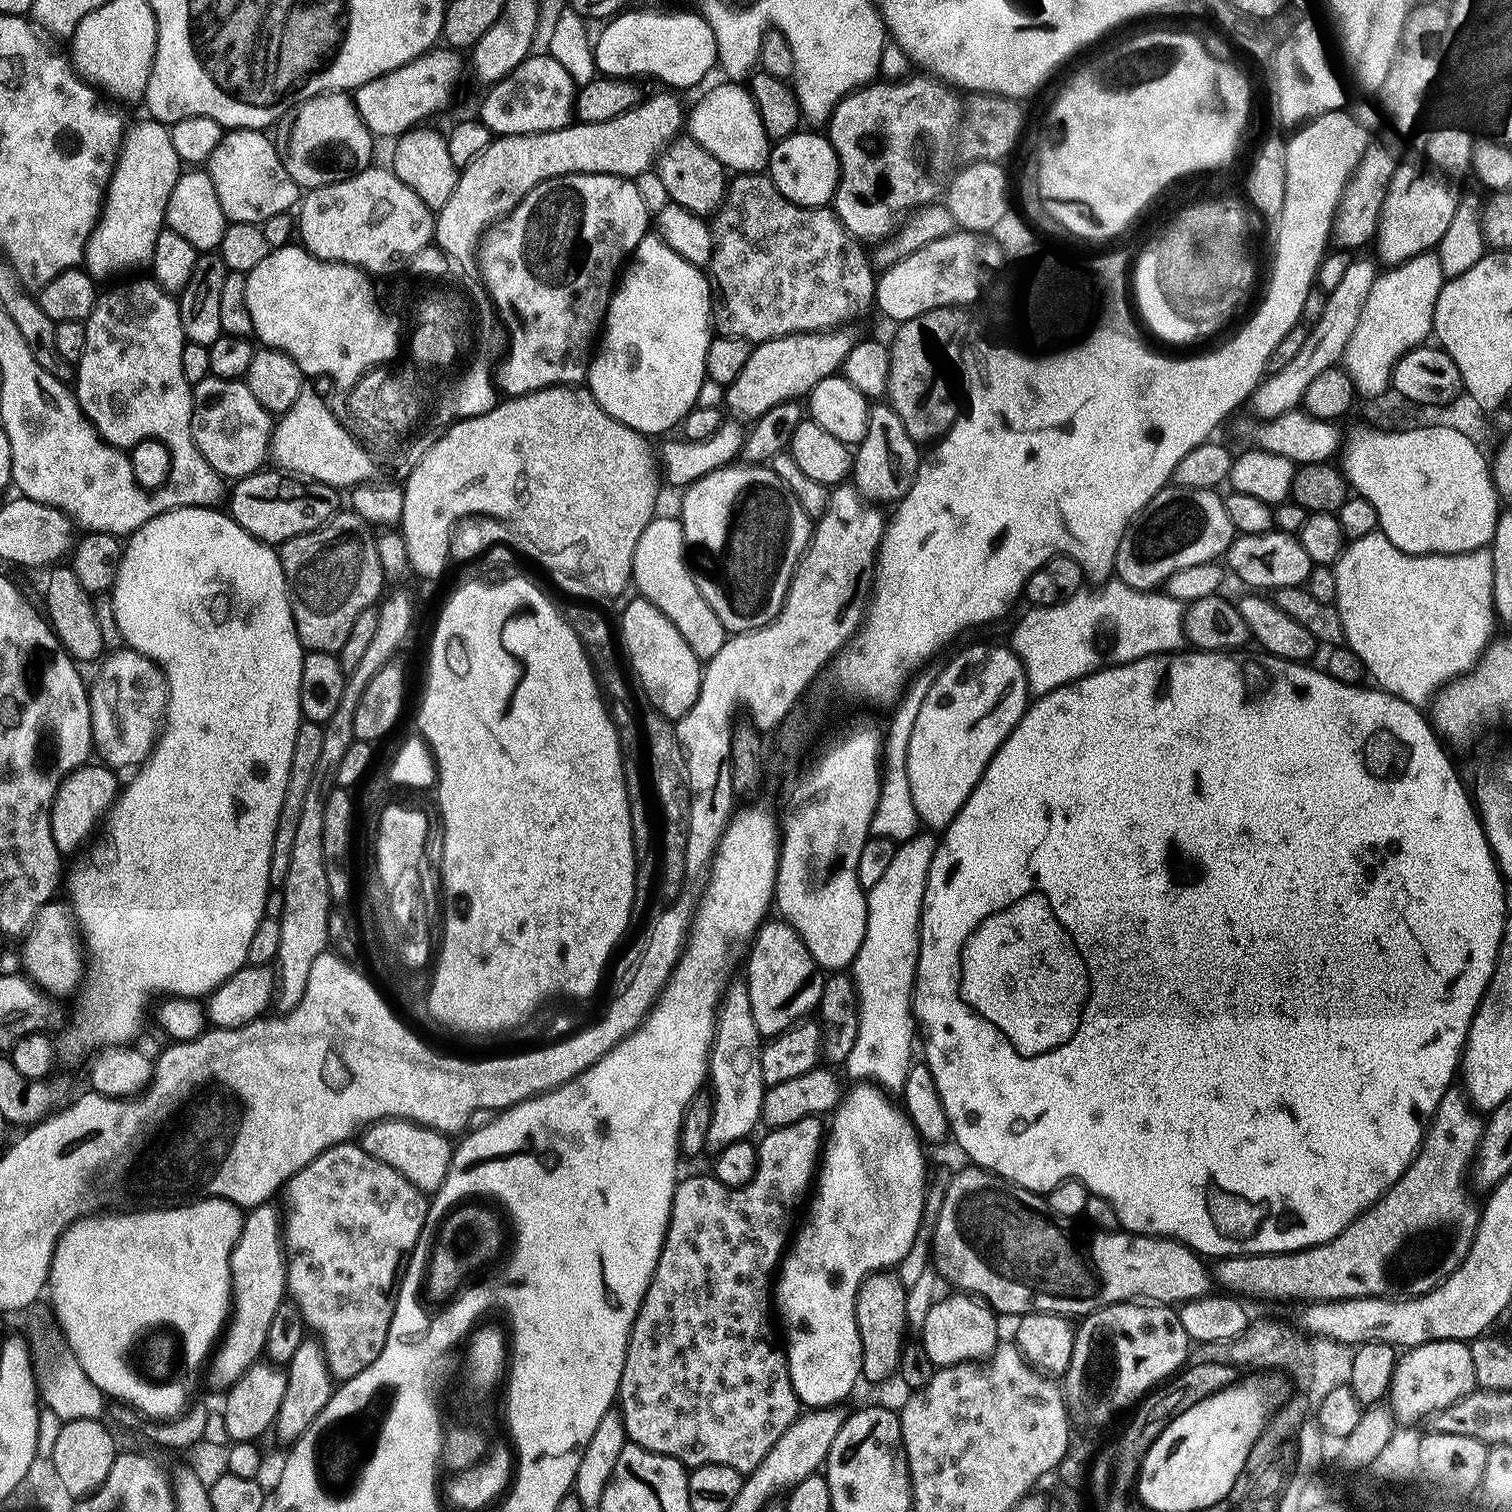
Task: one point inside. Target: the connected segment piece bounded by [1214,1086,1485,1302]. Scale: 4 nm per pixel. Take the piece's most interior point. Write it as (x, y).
(1420, 1230)

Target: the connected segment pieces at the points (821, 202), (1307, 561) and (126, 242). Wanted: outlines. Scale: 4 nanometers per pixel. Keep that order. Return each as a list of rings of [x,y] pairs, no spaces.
[[[797,130],[771,145],[766,175],[772,179],[776,189],[799,208],[823,208],[833,203],[840,181],[838,154],[827,135],[820,133],[819,136],[816,130],[804,131]]]
[[[1273,530],[1271,532],[1263,532],[1262,534],[1246,534],[1245,536],[1237,535],[1230,542],[1226,553],[1226,568],[1229,573],[1232,572],[1244,584],[1249,584],[1249,589],[1264,590],[1260,588],[1269,588],[1275,590],[1277,588],[1299,588],[1307,585],[1308,576],[1313,568],[1312,560],[1306,554],[1306,550],[1302,550],[1299,539],[1293,533]]]
[[[151,118],[136,123],[127,129],[121,144],[120,156],[112,172],[111,181],[105,192],[100,218],[84,247],[82,261],[85,272],[95,281],[101,282],[110,276],[132,270],[144,263],[149,263],[154,252],[158,234],[164,230],[165,208],[168,205],[170,191],[182,175],[182,162],[174,149],[171,131],[167,125]]]

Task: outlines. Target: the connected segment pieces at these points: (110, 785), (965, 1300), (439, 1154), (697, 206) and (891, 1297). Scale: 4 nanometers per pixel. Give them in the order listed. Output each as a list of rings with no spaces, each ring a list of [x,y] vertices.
[[[81,766],[74,772],[68,773],[60,781],[60,789],[56,792],[56,797],[52,800],[50,815],[52,817],[52,838],[56,844],[56,851],[60,854],[66,852],[76,852],[88,840],[88,835],[96,828],[96,823],[101,823],[102,817],[111,809],[118,796],[118,787],[116,788],[117,773],[107,766],[100,768],[88,768]]]
[[[971,1294],[945,1295],[926,1314],[922,1329],[922,1345],[929,1360],[940,1366],[970,1362],[985,1357],[998,1343],[996,1337],[997,1313]]]
[[[377,1120],[359,1133],[358,1143],[370,1158],[378,1158],[390,1166],[390,1170],[398,1170],[410,1186],[425,1194],[439,1192],[442,1182],[446,1182],[446,1174],[450,1170],[454,1144],[445,1133],[436,1132],[413,1120]]]
[[[684,134],[672,141],[660,153],[655,165],[654,173],[664,187],[667,199],[671,203],[690,210],[696,216],[711,217],[724,200],[724,192],[728,188],[729,177],[726,169],[710,150],[706,150],[697,140]]]
[[[885,1270],[868,1276],[856,1295],[856,1332],[860,1335],[860,1351],[864,1354],[862,1376],[872,1384],[880,1384],[897,1375],[900,1352],[906,1333],[905,1310],[908,1293],[897,1273]]]

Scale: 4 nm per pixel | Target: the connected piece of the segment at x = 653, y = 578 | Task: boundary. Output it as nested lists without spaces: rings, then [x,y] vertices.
[[[653,516],[634,546],[630,575],[640,591],[637,593],[658,606],[658,610],[662,610],[662,614],[666,614],[666,618],[674,622],[678,634],[686,638],[690,650],[694,650],[694,654],[702,662],[714,658],[714,654],[722,650],[726,633],[722,622],[718,622],[718,614],[710,610],[694,582],[689,561],[686,559],[684,531],[679,519]]]

